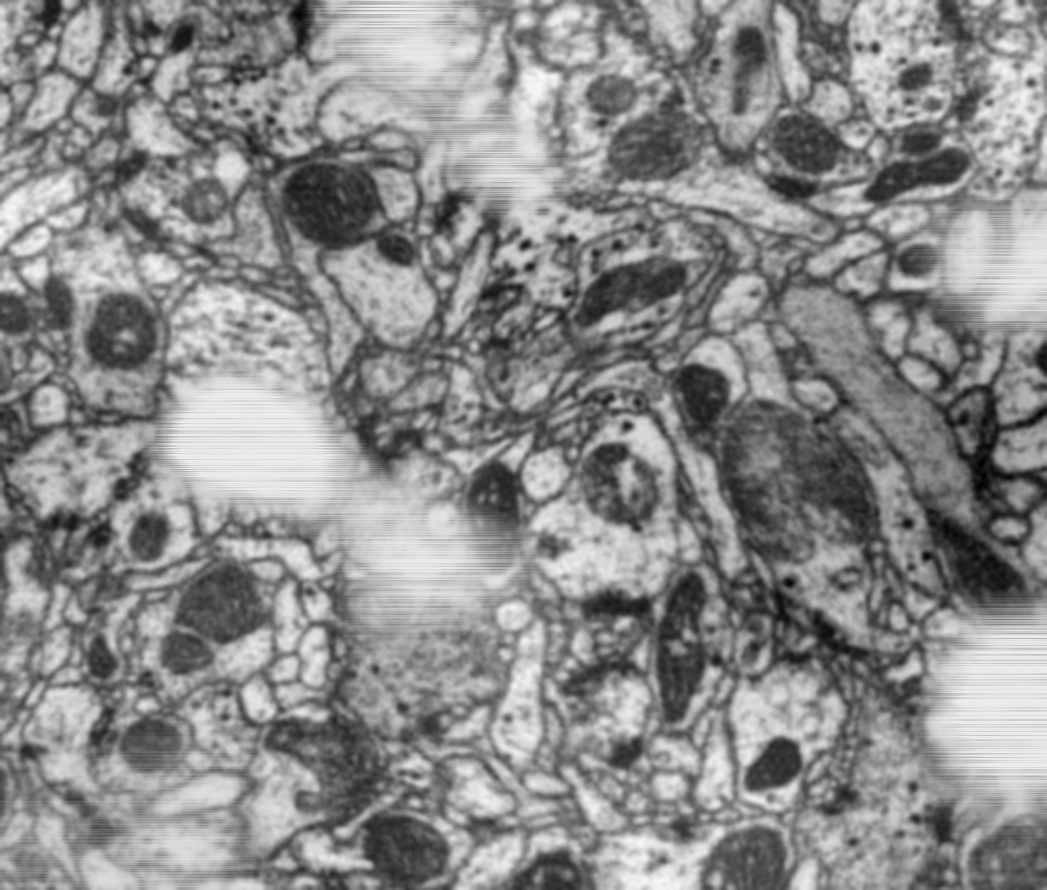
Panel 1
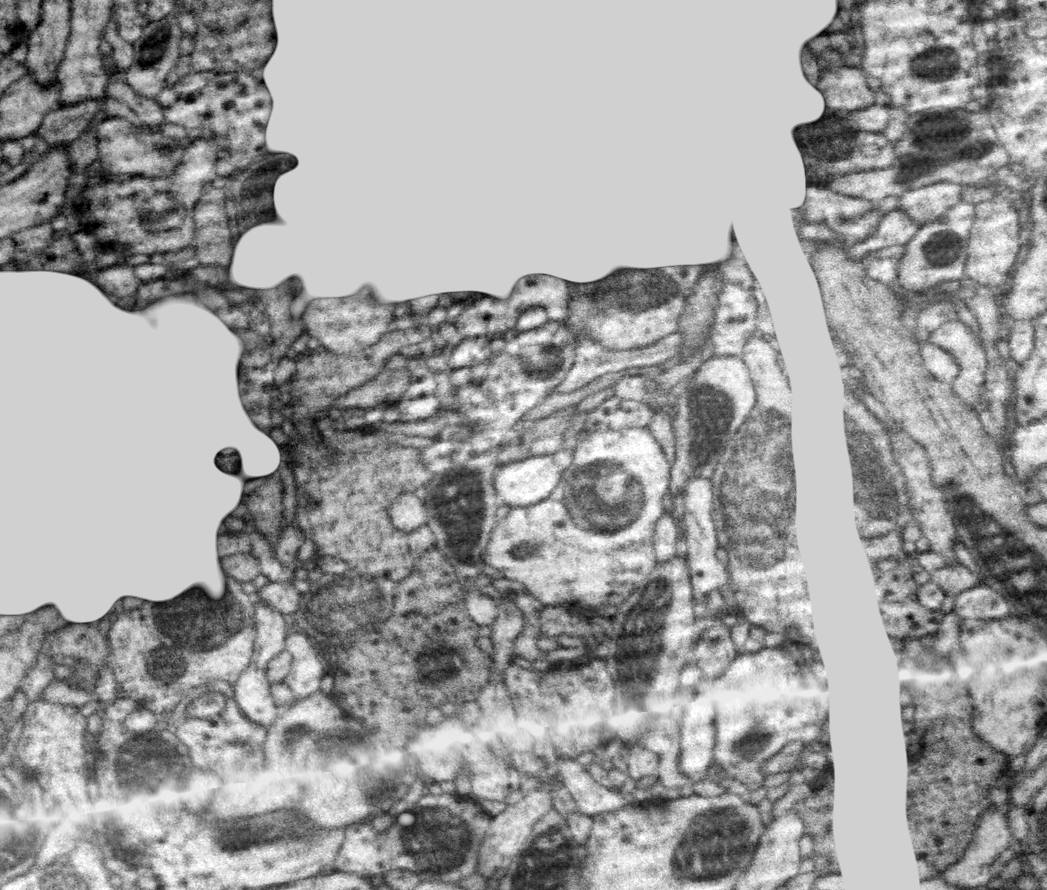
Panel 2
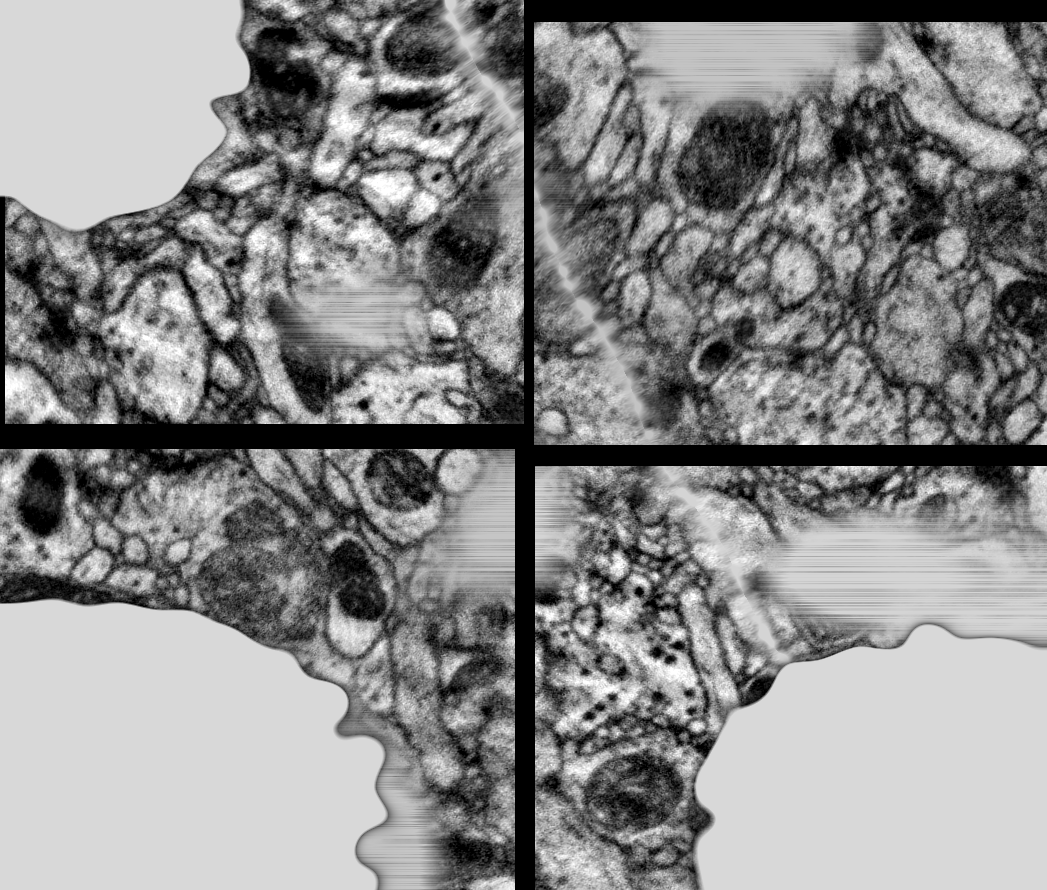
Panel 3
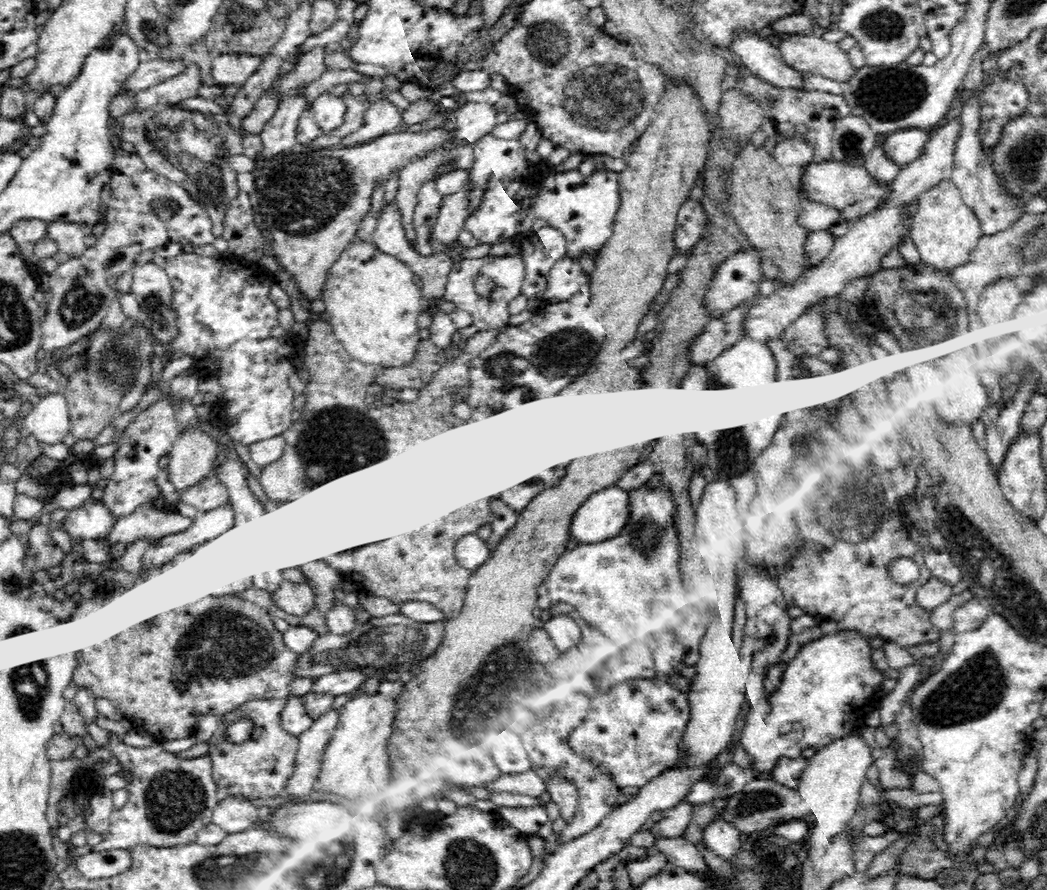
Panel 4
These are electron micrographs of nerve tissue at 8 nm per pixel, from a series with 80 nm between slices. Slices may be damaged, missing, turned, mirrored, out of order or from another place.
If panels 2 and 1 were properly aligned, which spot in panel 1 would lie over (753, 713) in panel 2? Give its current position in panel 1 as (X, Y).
(776, 736)

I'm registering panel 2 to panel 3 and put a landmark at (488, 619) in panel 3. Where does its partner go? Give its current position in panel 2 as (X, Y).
(611, 327)

